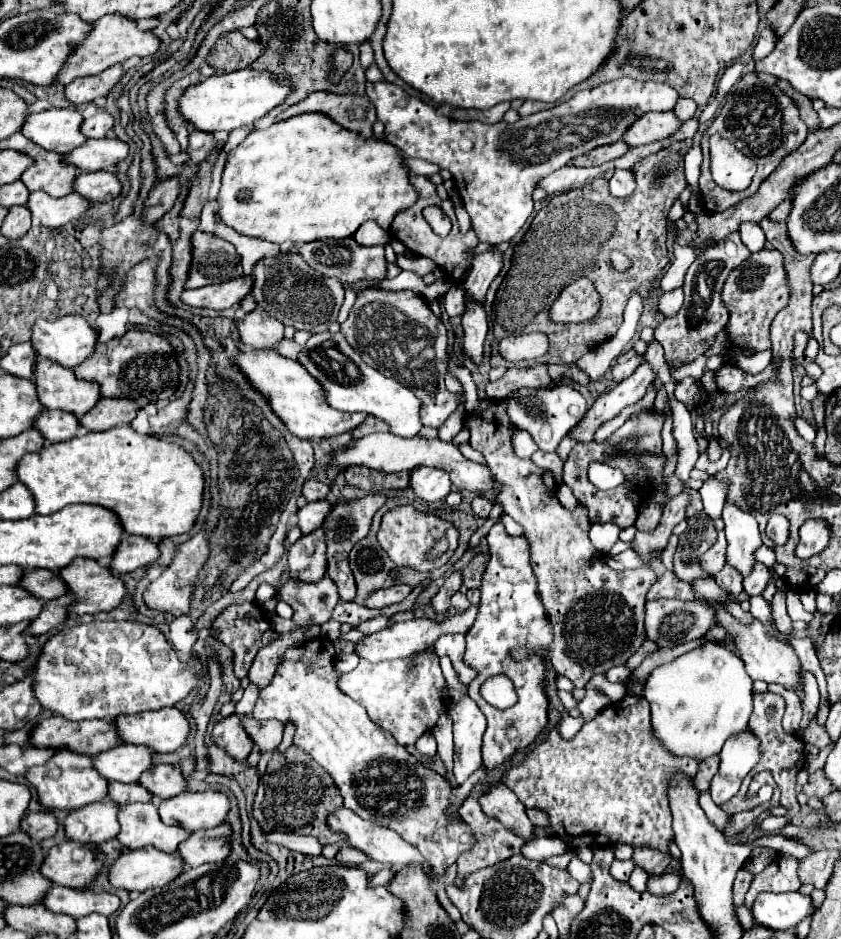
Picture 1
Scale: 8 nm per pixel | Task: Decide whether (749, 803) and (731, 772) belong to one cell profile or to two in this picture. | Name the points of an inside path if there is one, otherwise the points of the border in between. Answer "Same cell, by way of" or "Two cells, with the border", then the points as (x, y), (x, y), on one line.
Two cells, with the border (722, 807), (726, 802), (729, 802), (734, 796), (736, 796), (736, 794), (739, 792), (740, 786), (742, 785), (743, 779), (747, 776)

